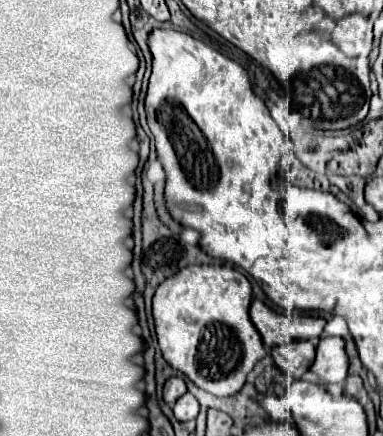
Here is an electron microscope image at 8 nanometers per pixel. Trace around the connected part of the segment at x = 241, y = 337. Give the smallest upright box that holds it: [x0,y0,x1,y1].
[152,263,266,397]

